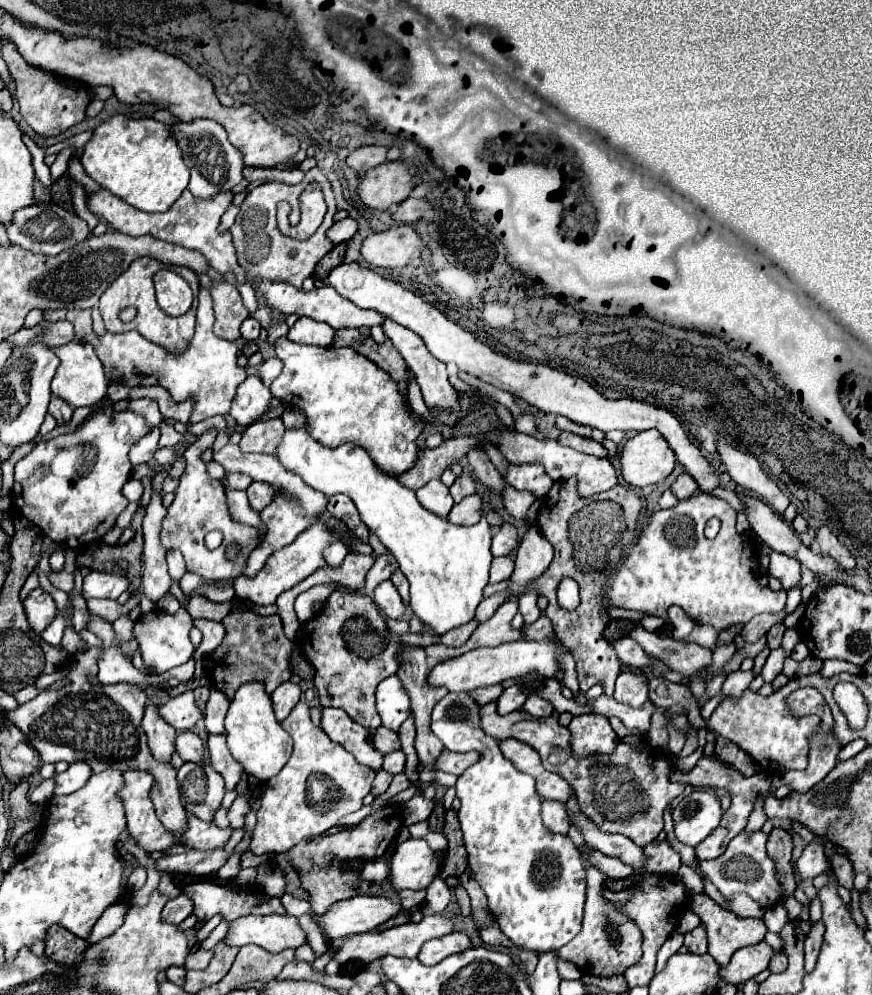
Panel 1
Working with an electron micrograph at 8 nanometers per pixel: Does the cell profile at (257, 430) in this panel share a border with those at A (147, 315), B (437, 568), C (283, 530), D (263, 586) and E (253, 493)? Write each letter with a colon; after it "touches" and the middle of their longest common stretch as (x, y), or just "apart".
A: apart
B: touches (280, 441)
C: touches (254, 452)
D: apart
E: apart

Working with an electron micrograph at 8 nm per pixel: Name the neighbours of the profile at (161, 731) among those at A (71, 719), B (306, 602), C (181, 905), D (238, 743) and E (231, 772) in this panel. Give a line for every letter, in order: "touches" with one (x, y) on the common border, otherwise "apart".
A: touches (146, 737)
B: apart
C: apart
D: apart
E: apart

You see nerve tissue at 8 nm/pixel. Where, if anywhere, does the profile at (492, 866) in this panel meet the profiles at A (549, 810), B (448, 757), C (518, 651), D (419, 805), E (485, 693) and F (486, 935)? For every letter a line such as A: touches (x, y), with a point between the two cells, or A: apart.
A: touches (545, 825)
B: touches (466, 750)
C: touches (459, 690)
D: apart
E: touches (474, 698)
F: touches (504, 933)

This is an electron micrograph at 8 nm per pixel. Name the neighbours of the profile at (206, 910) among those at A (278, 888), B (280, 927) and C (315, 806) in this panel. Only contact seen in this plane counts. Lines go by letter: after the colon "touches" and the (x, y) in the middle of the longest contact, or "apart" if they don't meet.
A: touches (269, 896)
B: touches (257, 914)
C: apart

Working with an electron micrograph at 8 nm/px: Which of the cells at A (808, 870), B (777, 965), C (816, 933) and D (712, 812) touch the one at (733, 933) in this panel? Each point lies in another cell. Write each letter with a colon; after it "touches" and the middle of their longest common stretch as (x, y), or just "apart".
A: apart
B: apart
C: apart
D: apart

